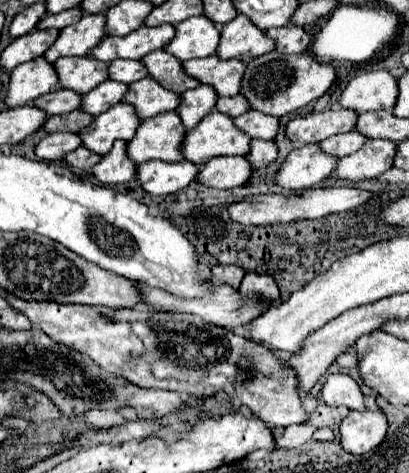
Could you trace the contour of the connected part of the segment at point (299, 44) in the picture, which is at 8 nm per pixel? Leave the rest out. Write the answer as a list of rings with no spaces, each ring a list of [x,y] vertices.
[[[284,25],[280,29],[268,29],[266,35],[276,41],[276,51],[284,55],[304,53],[310,45],[310,35],[296,25]]]

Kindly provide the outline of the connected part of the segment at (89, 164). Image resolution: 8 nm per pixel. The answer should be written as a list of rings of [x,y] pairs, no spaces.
[[[78,147],[78,149],[74,149],[72,153],[68,153],[64,159],[66,159],[66,163],[68,163],[70,167],[78,167],[78,169],[90,171],[90,169],[100,161],[100,155],[88,151],[86,147]]]

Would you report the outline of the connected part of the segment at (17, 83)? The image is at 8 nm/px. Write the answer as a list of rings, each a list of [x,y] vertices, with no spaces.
[[[38,57],[24,65],[18,65],[10,73],[10,83],[8,83],[4,103],[8,107],[28,105],[36,97],[40,97],[56,87],[58,87],[58,77],[56,77],[54,67],[44,57]]]

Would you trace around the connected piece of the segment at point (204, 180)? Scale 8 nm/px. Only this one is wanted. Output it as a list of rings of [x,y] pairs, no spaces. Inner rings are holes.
[[[214,157],[204,163],[196,175],[196,181],[214,189],[232,189],[244,185],[252,169],[246,157]]]

